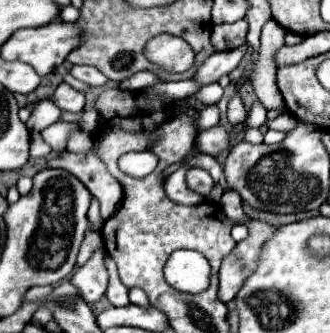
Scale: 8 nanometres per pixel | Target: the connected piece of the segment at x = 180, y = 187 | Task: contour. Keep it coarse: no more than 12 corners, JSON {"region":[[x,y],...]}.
{"region":[[182,166],[166,179],[166,193],[182,205],[202,203],[204,197],[186,187]]}

